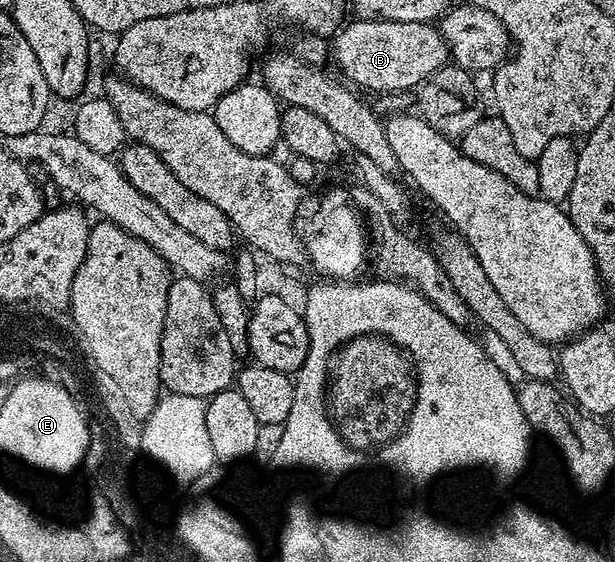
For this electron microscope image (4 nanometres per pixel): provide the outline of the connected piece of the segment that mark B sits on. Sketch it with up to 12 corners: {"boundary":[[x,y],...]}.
{"boundary":[[351,22],[336,60],[359,89],[402,94],[449,63],[434,24]]}

